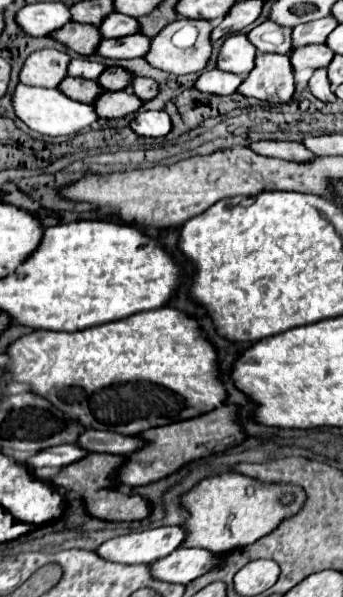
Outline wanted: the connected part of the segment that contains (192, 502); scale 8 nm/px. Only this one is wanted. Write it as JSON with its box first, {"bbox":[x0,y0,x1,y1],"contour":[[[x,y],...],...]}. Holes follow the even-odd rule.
{"bbox":[182,473,306,553],"contour":[[[220,473],[216,477],[208,477],[182,497],[182,505],[190,513],[190,519],[184,525],[188,535],[182,547],[200,547],[212,553],[226,553],[238,547],[252,545],[266,533],[278,529],[278,525],[286,521],[286,517],[298,515],[304,503],[306,491],[290,483],[262,483],[240,473]],[[284,489],[290,489],[296,495],[292,505],[280,503],[280,495],[284,493]]]}

